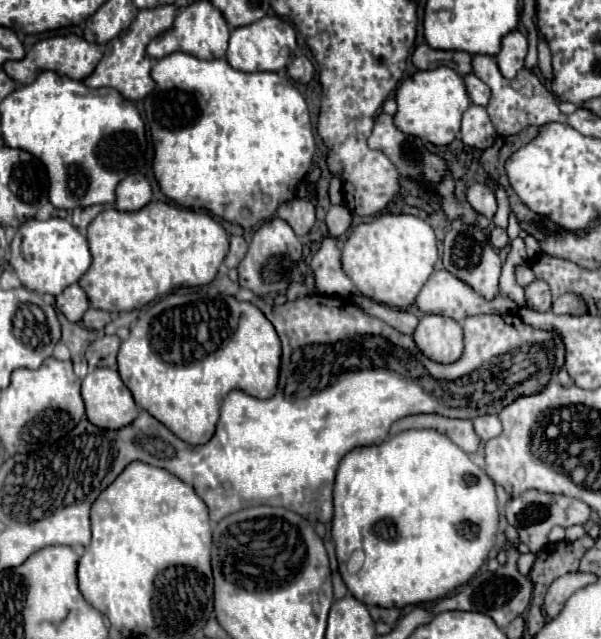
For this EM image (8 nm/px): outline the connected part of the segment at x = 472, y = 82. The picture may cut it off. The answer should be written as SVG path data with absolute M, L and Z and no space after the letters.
M474 74L464 76L464 82L466 82L466 90L468 90L468 96L470 96L472 104L476 104L476 106L488 106L490 88L478 76L474 76Z

